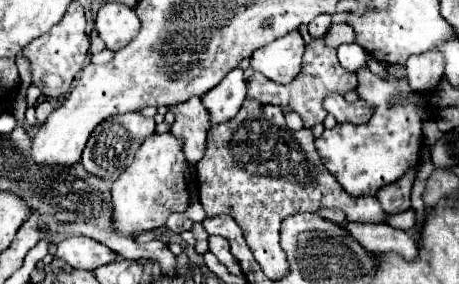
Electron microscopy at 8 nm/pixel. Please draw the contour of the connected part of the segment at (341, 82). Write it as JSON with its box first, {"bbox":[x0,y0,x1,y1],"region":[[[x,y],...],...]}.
{"bbox":[246,36,356,128],"region":[[[320,36],[320,38],[312,38],[310,44],[306,44],[306,52],[302,58],[302,70],[290,84],[276,84],[272,80],[268,80],[266,76],[260,76],[258,72],[254,72],[254,76],[246,82],[246,86],[248,86],[246,98],[262,102],[262,104],[272,104],[282,110],[286,110],[286,108],[294,110],[296,114],[300,114],[306,128],[324,122],[324,118],[328,114],[322,108],[324,98],[332,92],[346,94],[356,88],[356,76],[350,76],[350,72],[342,72],[342,66],[338,64],[338,58],[336,58],[336,48],[326,46],[324,40],[326,40],[326,36]]]}

